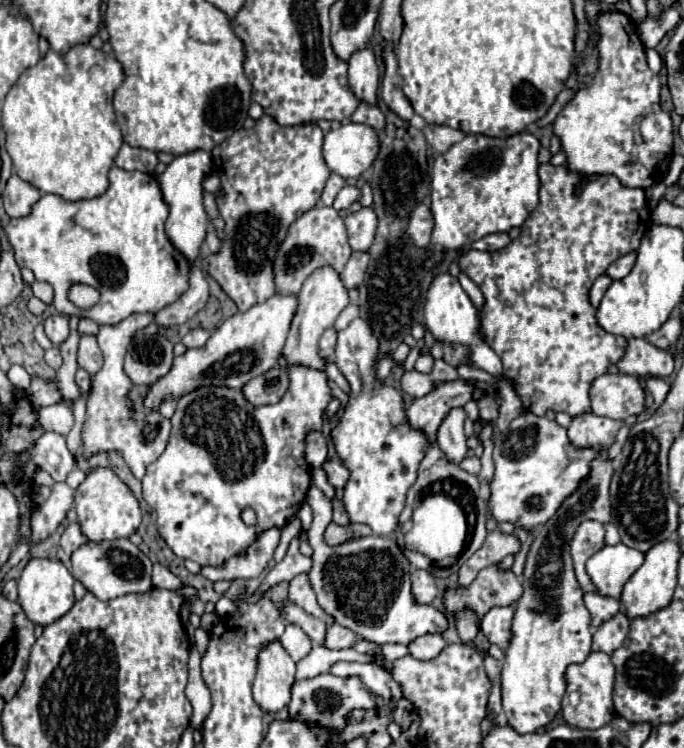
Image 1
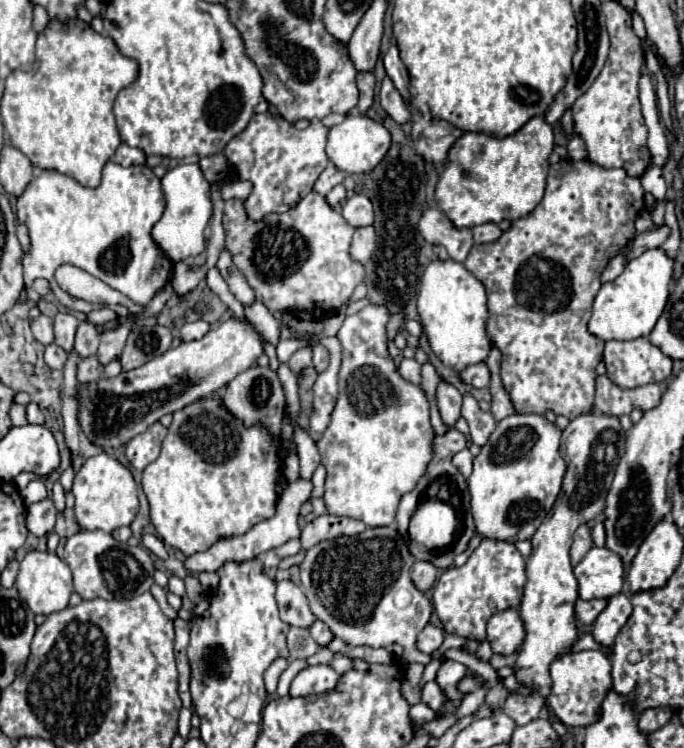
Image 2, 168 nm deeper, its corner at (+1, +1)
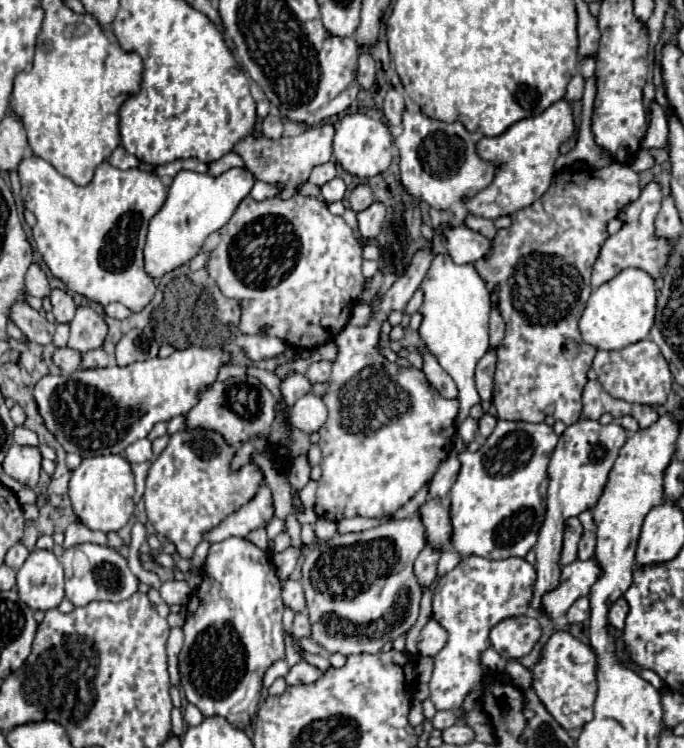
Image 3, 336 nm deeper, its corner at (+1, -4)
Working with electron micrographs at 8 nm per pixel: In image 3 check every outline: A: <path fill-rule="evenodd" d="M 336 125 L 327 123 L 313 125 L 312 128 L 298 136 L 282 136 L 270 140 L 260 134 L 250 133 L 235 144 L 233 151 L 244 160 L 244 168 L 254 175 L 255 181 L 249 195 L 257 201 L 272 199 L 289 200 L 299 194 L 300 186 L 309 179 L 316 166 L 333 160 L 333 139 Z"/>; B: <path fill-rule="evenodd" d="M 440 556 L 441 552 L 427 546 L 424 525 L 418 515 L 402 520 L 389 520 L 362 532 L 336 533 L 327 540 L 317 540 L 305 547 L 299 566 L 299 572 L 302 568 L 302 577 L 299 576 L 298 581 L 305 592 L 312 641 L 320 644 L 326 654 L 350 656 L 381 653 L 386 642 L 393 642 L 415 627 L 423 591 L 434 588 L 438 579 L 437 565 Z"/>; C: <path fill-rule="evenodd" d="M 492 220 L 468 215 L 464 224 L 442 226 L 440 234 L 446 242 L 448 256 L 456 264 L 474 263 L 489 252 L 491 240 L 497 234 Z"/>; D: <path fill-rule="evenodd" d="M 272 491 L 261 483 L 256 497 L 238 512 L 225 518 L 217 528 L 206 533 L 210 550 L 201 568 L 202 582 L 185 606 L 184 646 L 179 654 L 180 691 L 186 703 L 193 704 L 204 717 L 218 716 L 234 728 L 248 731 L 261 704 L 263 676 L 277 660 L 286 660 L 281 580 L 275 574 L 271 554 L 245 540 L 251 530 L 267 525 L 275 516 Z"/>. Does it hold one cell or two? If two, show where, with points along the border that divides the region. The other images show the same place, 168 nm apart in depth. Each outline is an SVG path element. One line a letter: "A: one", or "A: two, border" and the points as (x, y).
A: two, border (255, 179), (272, 183), (277, 188), (276, 196)
B: two, border (426, 546), (417, 554), (412, 564), (413, 573), (423, 590)
C: two, border (464, 225), (485, 235), (490, 241)
D: two, border (244, 537), (231, 536), (211, 543)

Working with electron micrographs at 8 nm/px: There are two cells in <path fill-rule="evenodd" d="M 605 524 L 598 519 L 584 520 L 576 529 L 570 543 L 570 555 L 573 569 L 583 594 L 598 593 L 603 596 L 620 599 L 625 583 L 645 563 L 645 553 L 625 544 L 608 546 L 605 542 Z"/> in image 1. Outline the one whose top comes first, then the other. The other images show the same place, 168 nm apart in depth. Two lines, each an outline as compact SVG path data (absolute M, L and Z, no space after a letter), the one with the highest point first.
M598 519L584 520L576 529L570 543L570 555L573 569L583 594L598 593L597 587L587 574L587 560L606 546L605 524Z
M616 544L616 546L606 545L603 550L599 550L594 556L591 556L586 563L587 574L597 587L598 594L620 599L623 593L625 583L641 568L645 563L645 553L636 548L629 548L625 544Z

